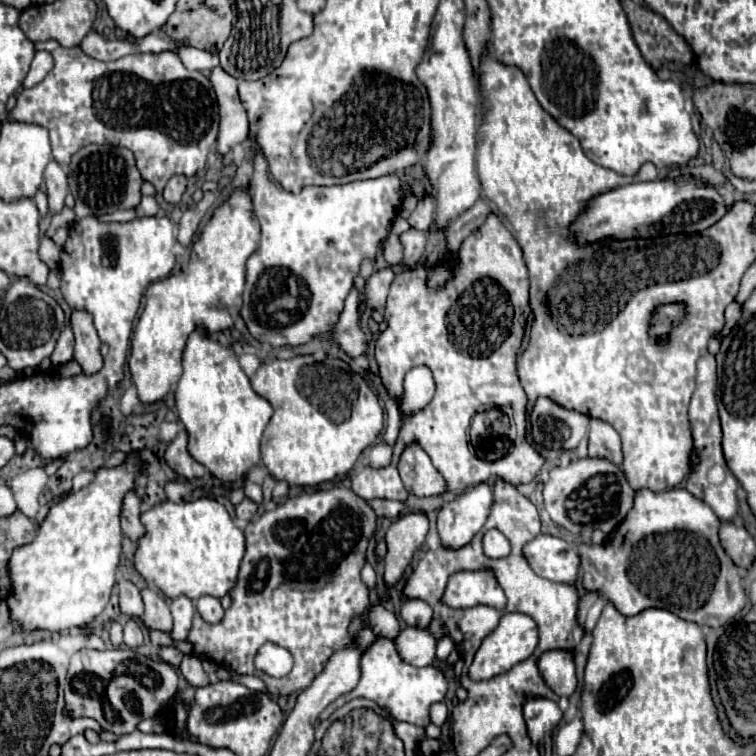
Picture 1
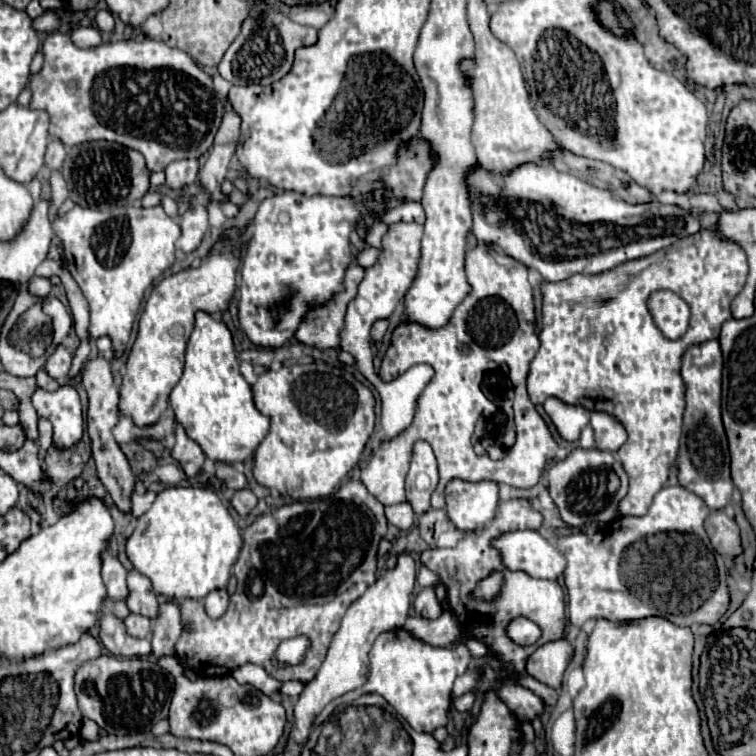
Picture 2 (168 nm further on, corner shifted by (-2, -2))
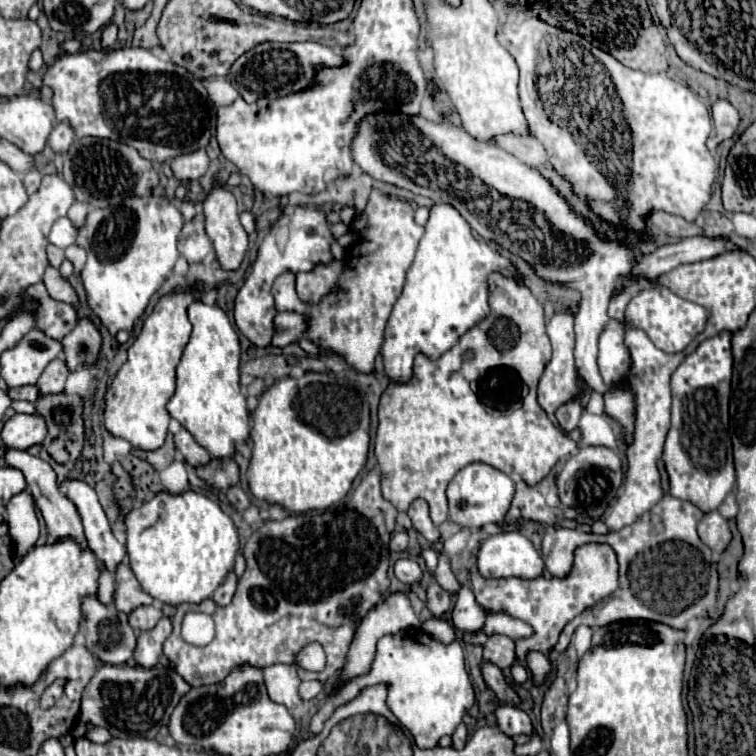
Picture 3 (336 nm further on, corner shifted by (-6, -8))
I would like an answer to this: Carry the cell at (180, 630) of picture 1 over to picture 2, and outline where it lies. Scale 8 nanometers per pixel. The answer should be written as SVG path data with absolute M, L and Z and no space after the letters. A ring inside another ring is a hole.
M173 600L161 604L161 612L153 622L153 638L151 638L153 654L159 658L167 654L175 654L175 644L177 638L183 634L183 630L189 628L181 622L179 604Z

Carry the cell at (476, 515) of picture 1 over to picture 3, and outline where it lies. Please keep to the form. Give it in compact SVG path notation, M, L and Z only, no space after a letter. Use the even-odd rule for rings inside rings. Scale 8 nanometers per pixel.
M483 462L467 464L455 474L451 484L447 486L449 520L461 526L469 526L469 528L481 528L489 522L501 524L509 510L513 494L515 494L515 482L501 470Z

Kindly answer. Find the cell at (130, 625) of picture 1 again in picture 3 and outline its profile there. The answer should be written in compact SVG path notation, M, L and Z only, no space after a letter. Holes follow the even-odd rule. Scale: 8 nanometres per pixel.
M157 604L139 606L129 614L129 624L133 630L153 630L161 616L163 616L163 610L157 608Z

